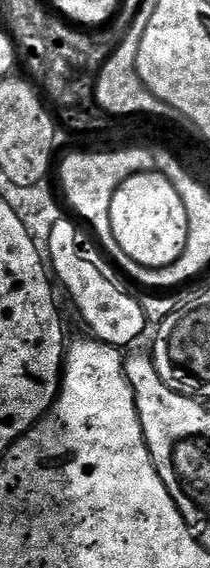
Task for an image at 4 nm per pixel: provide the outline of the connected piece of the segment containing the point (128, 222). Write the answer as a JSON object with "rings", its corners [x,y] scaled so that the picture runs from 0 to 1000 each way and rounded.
{"rings":[[[743,299],[605,312],[529,354],[529,403],[567,438],[686,470],[810,470],[881,444],[895,417],[890,373],[833,326]]]}

